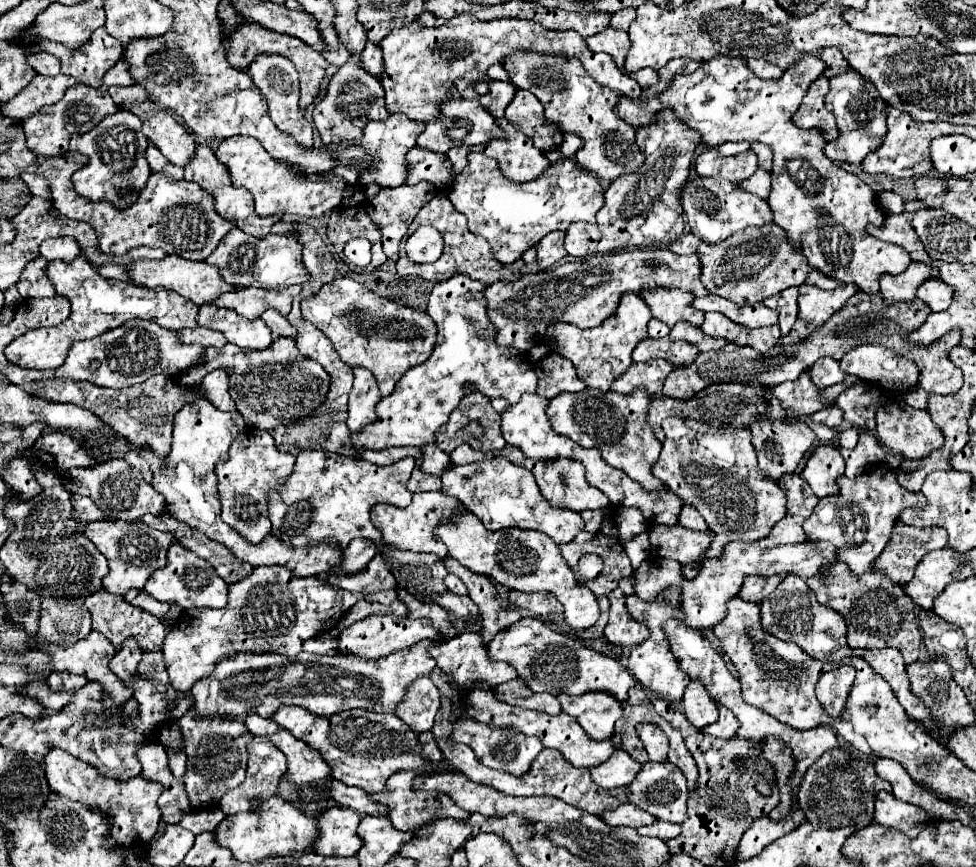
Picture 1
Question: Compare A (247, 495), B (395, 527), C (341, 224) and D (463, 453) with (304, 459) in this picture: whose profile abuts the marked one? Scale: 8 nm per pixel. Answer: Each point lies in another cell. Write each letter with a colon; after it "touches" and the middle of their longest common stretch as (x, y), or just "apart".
A: touches (276, 491)
B: touches (388, 504)
C: apart
D: apart

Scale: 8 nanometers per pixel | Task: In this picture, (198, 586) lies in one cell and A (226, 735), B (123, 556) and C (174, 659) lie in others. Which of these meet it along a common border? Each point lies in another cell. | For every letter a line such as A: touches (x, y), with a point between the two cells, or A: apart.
A: apart
B: touches (162, 567)
C: touches (212, 607)

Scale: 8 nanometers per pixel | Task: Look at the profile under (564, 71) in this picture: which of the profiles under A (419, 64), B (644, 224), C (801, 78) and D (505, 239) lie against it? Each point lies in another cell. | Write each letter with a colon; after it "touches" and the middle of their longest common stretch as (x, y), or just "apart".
A: touches (567, 59)
B: touches (643, 157)
C: touches (621, 118)
D: touches (585, 169)

